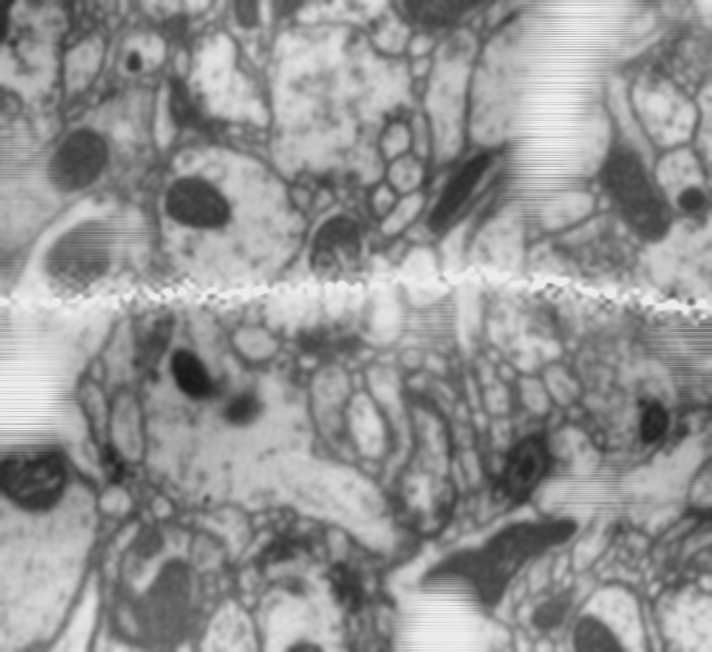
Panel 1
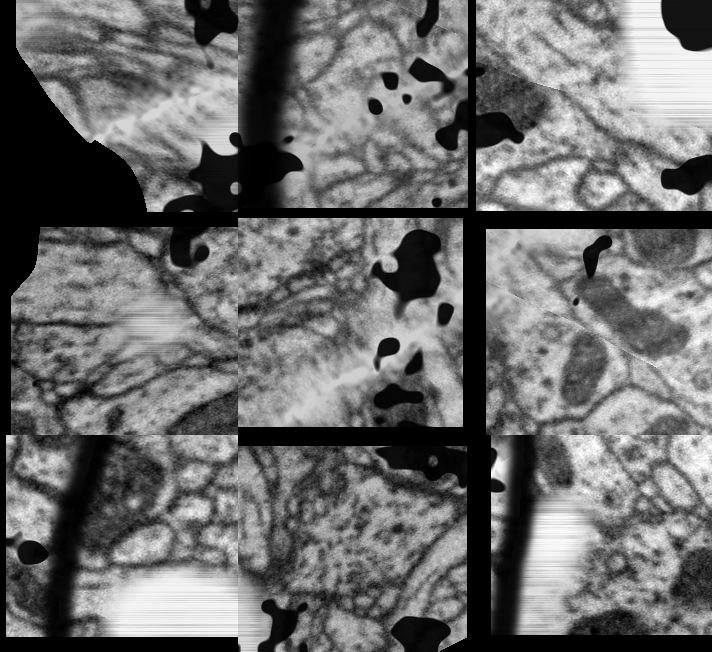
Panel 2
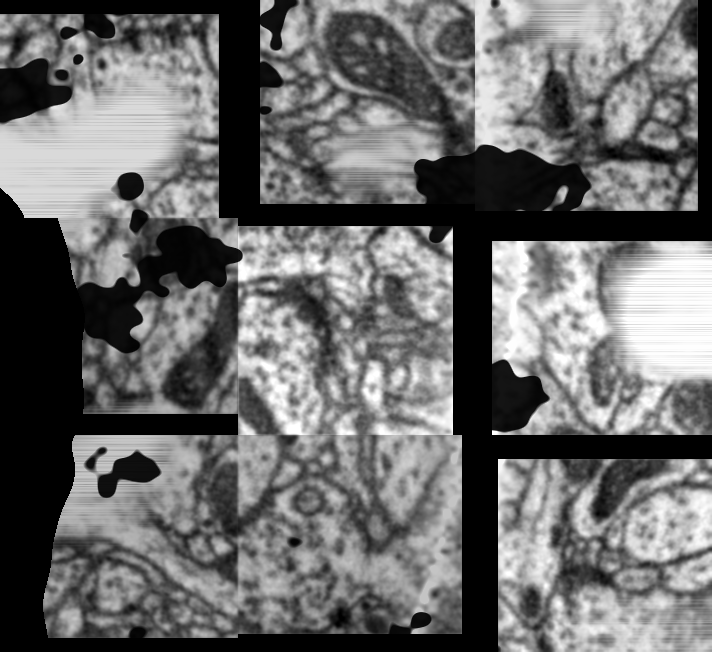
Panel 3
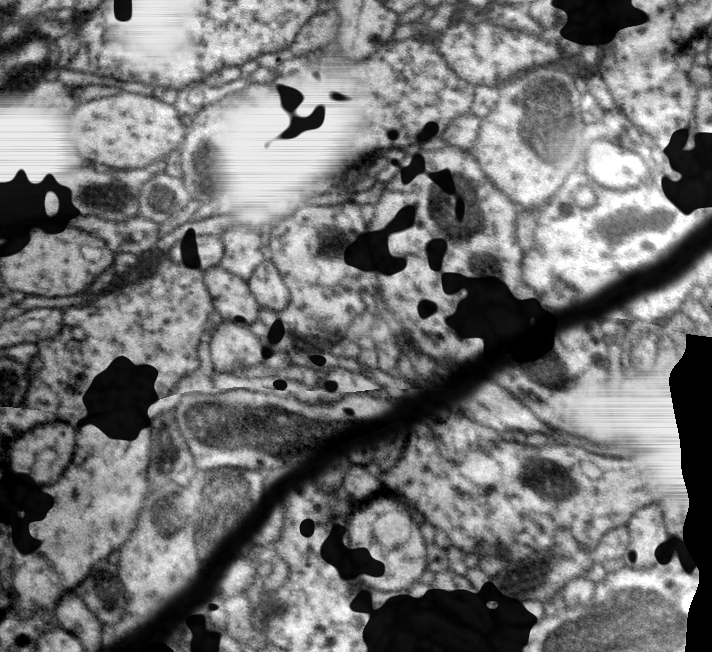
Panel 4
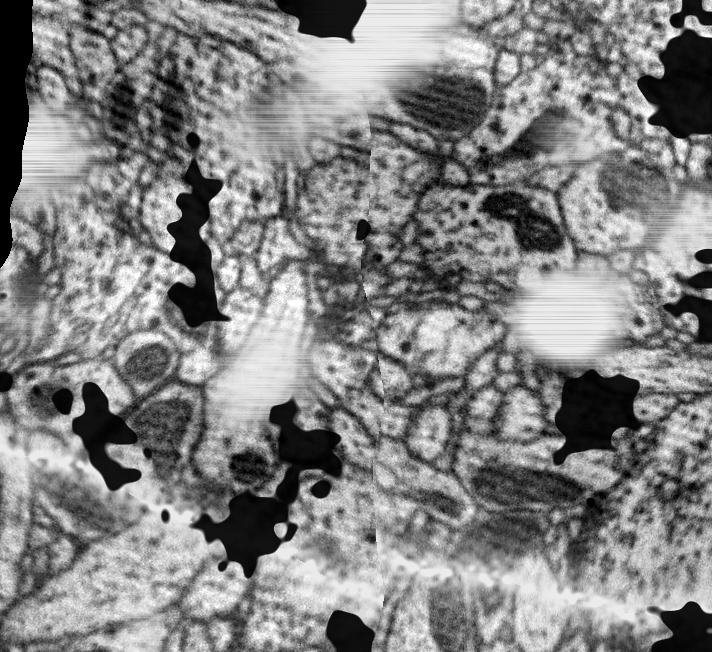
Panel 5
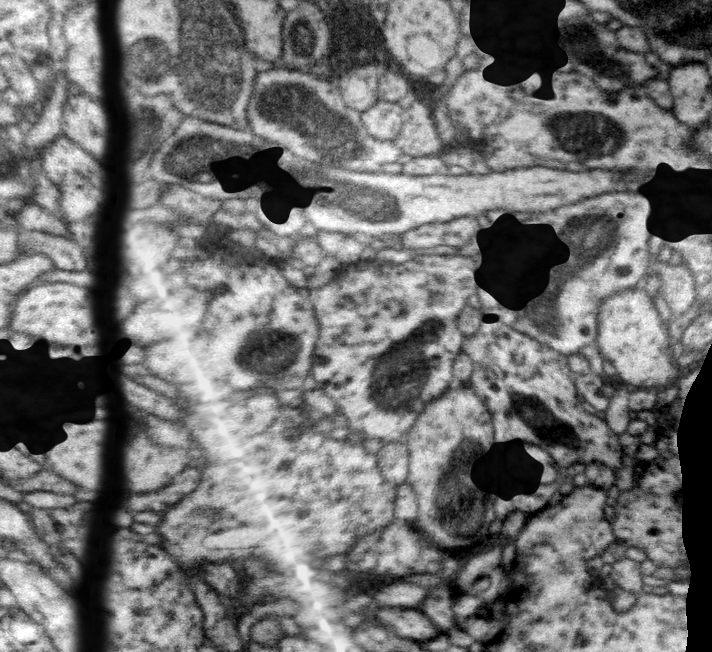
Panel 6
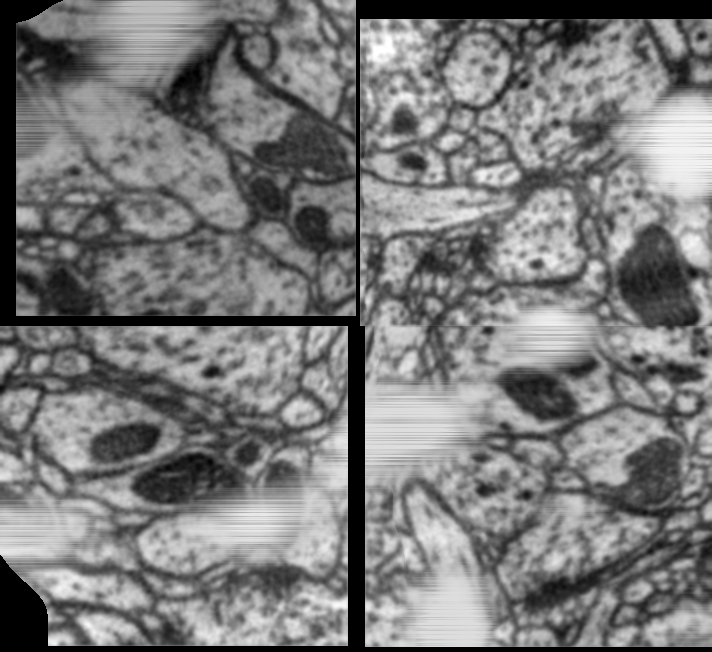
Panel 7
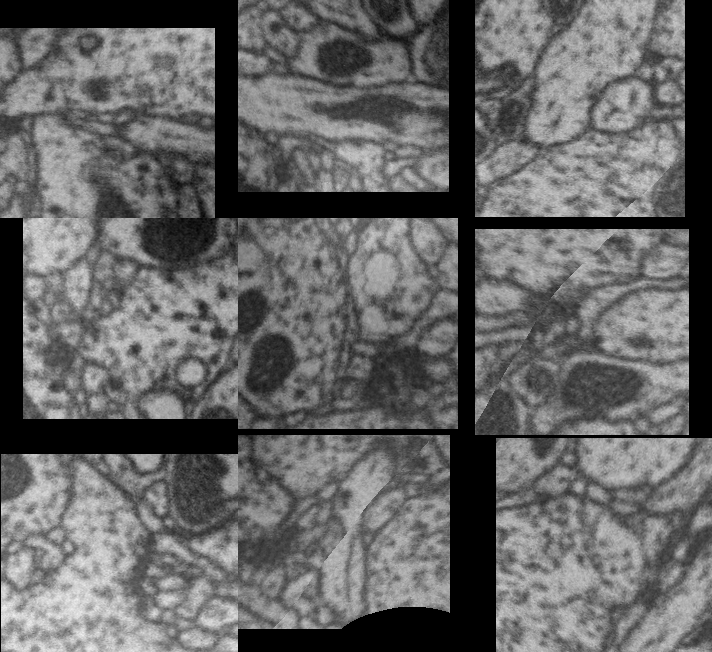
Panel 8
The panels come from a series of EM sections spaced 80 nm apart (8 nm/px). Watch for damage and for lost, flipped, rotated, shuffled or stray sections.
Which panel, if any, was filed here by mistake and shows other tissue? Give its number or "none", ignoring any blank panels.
1

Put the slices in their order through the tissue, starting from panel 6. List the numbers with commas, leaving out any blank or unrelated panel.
6, 4, 8, 7, 5, 2, 3

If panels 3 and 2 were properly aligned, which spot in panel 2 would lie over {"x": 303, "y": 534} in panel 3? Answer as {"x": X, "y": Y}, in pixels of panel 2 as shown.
{"x": 346, "y": 509}

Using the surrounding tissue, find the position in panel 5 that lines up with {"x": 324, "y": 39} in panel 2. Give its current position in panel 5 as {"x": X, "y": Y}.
{"x": 325, "y": 407}

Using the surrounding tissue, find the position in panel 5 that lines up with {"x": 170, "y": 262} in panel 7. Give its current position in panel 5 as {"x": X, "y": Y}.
{"x": 281, "y": 594}

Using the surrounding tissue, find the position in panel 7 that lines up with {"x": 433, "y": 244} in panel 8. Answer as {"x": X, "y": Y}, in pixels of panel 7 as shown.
{"x": 337, "y": 359}

